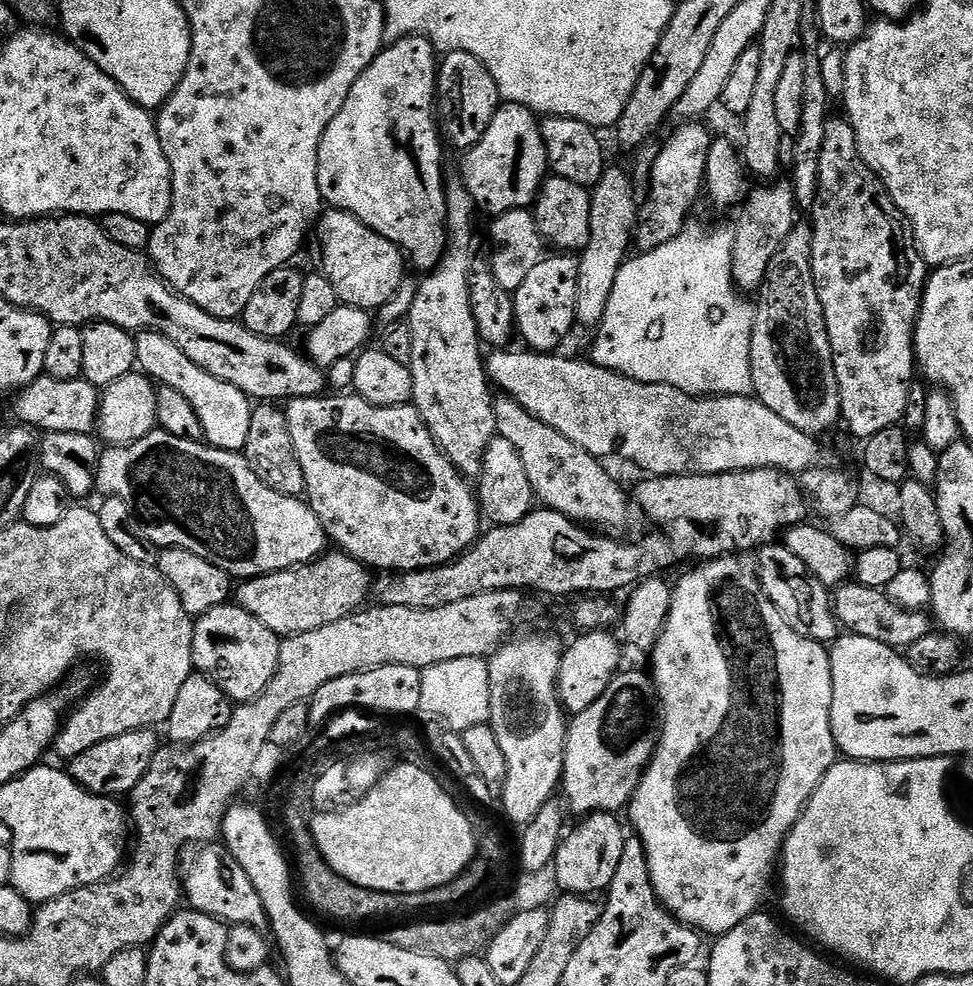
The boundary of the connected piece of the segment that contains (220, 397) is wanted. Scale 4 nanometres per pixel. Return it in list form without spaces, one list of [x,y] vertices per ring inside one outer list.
[[[137,332],[136,368],[143,372],[149,380],[157,385],[178,390],[194,406],[198,414],[198,422],[202,424],[204,440],[214,448],[221,448],[227,452],[240,452],[246,446],[246,437],[250,434],[250,418],[254,407],[253,401],[238,386],[230,386],[230,382],[222,382],[214,378],[214,374],[206,374],[170,338],[161,332]]]

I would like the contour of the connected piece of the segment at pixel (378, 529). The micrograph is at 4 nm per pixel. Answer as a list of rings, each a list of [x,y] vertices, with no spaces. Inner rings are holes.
[[[321,394],[319,396],[306,396],[302,400],[289,400],[286,404],[286,415],[288,418],[288,429],[290,430],[290,438],[294,442],[294,454],[298,454],[298,462],[302,466],[302,474],[304,475],[304,487],[306,489],[306,503],[309,508],[314,510],[314,514],[318,518],[318,522],[322,522],[322,526],[324,527],[324,535],[327,537],[329,541],[332,540],[337,549],[343,552],[346,556],[353,556],[353,558],[359,562],[359,564],[363,564],[365,568],[369,570],[377,570],[376,568],[381,568],[381,573],[396,573],[403,574],[406,572],[417,572],[420,568],[436,568],[440,564],[448,564],[452,560],[455,560],[456,557],[460,556],[464,551],[468,549],[472,544],[476,543],[478,537],[481,535],[482,527],[480,528],[480,524],[482,525],[482,517],[480,514],[480,505],[478,503],[477,497],[474,495],[473,489],[472,492],[468,489],[469,481],[465,479],[465,477],[460,475],[459,470],[450,463],[450,461],[446,458],[446,454],[441,450],[441,448],[436,445],[436,439],[430,434],[430,430],[424,424],[423,418],[418,414],[418,410],[411,404],[399,404],[398,406],[394,406],[393,408],[379,408],[378,406],[374,406],[370,402],[366,402],[362,399],[361,396],[355,394],[332,394],[336,396],[328,396],[329,394]]]

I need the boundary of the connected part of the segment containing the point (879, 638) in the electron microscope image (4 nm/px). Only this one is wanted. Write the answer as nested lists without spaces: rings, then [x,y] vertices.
[[[855,582],[839,584],[832,592],[832,609],[836,612],[836,620],[845,633],[862,638],[874,638],[874,642],[882,642],[886,646],[897,650],[907,650],[918,642],[918,638],[926,638],[928,632],[933,631],[934,620],[927,611],[924,610],[905,610],[896,605],[896,602],[882,588],[871,588],[862,586]]]

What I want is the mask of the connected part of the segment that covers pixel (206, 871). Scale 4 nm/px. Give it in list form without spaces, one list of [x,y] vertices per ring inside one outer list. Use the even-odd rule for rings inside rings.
[[[209,842],[199,849],[200,852],[192,860],[192,865],[187,865],[182,876],[182,892],[193,909],[207,916],[213,916],[216,920],[223,920],[225,924],[245,924],[251,928],[261,930],[268,928],[268,915],[262,906],[262,898],[258,898],[258,890],[254,890],[254,882],[246,878],[246,870],[238,866],[238,862],[228,853],[227,848],[220,842]]]

